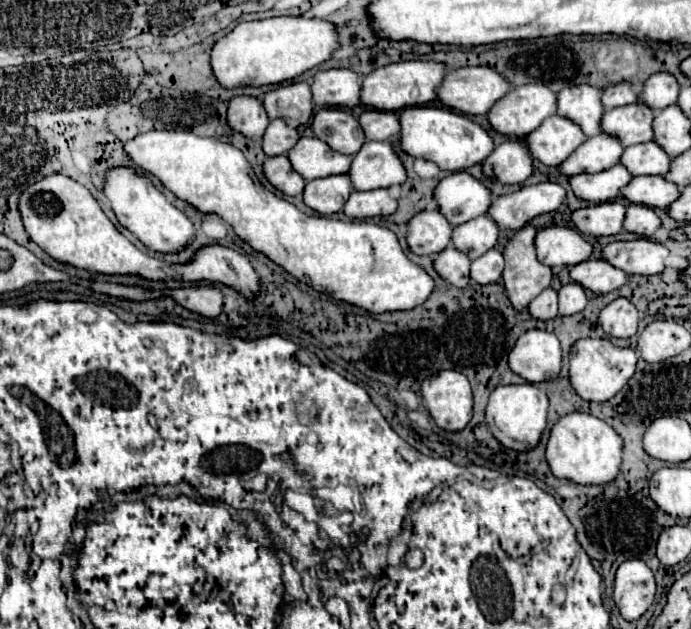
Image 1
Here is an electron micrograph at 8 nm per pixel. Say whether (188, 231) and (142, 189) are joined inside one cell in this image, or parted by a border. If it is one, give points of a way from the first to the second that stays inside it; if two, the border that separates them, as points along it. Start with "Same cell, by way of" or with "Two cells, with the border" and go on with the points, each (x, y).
Same cell, by way of (154, 212)

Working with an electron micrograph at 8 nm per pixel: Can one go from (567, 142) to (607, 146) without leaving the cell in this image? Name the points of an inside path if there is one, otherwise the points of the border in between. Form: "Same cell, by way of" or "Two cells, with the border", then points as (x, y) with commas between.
Two cells, with the border (557, 168), (587, 138)

